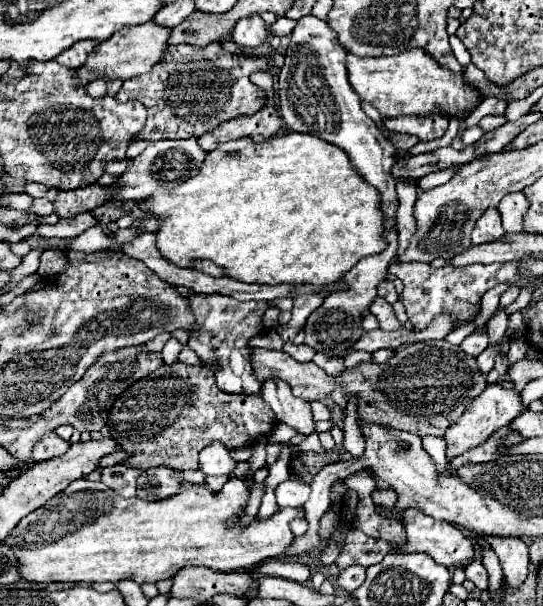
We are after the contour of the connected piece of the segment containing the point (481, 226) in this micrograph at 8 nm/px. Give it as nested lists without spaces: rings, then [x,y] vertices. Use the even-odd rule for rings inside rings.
[[[488,208],[480,220],[476,220],[476,226],[472,230],[470,242],[472,244],[484,244],[484,242],[496,242],[504,234],[500,212],[496,208]]]

